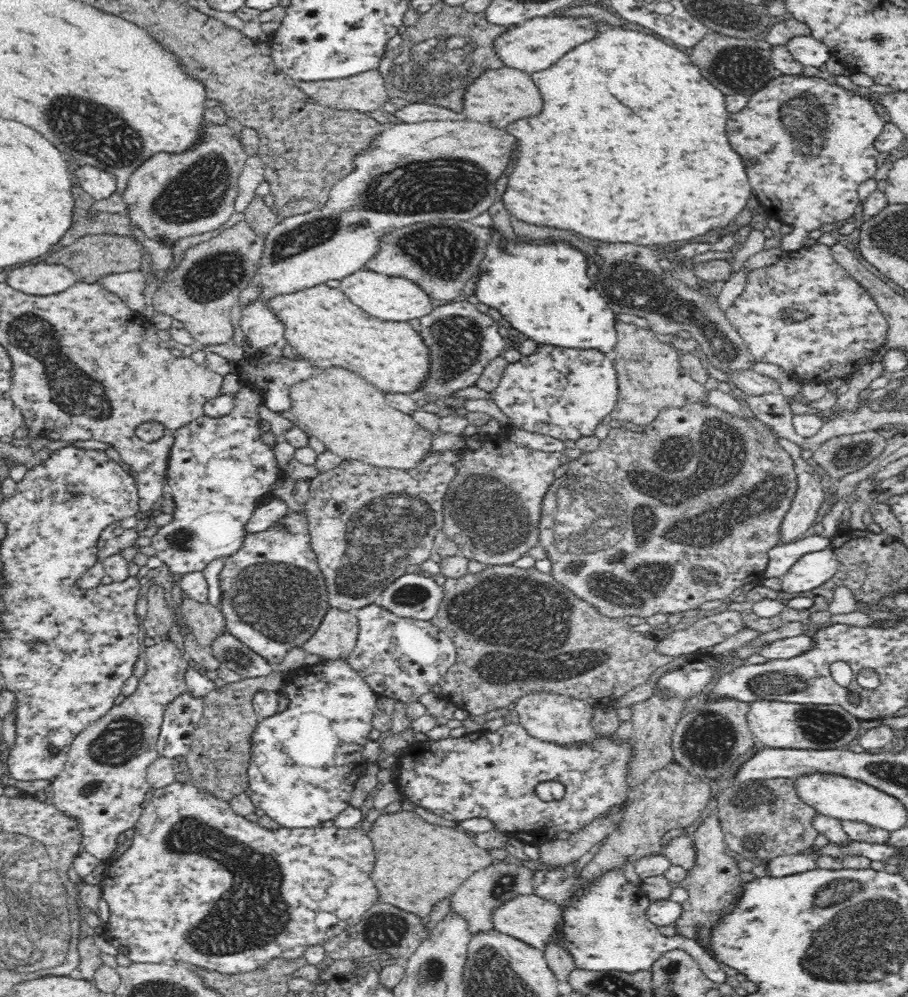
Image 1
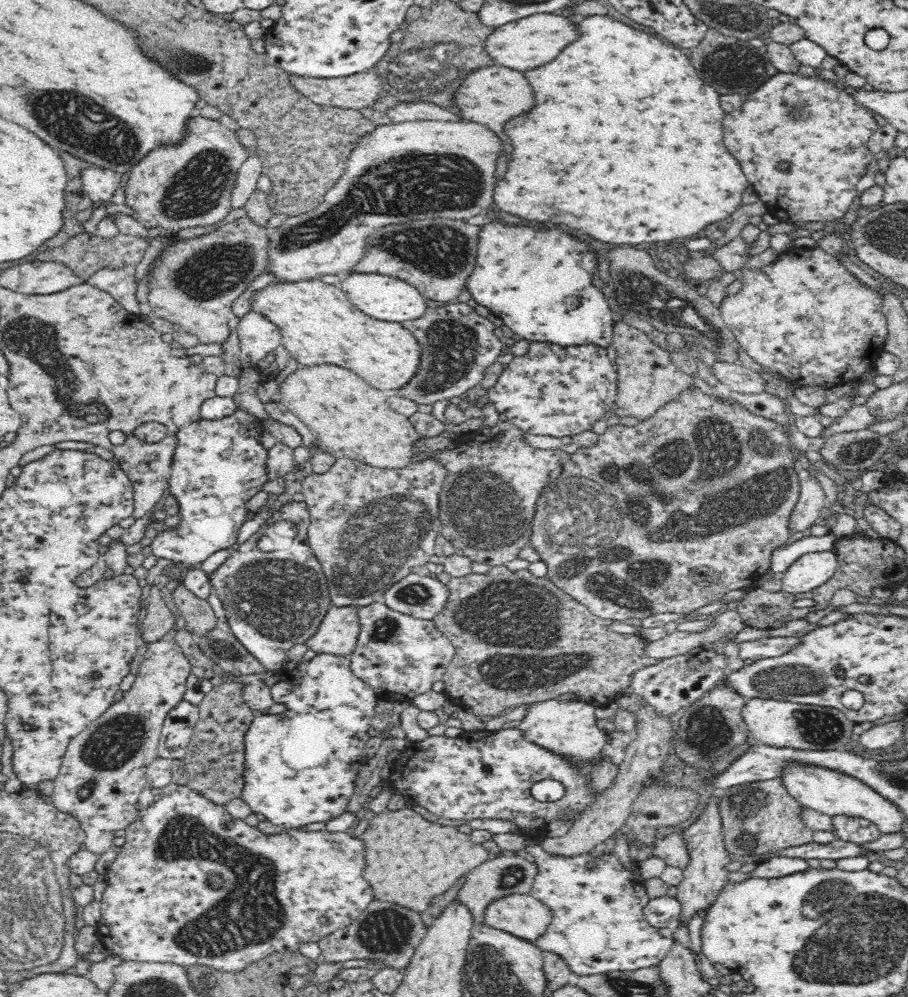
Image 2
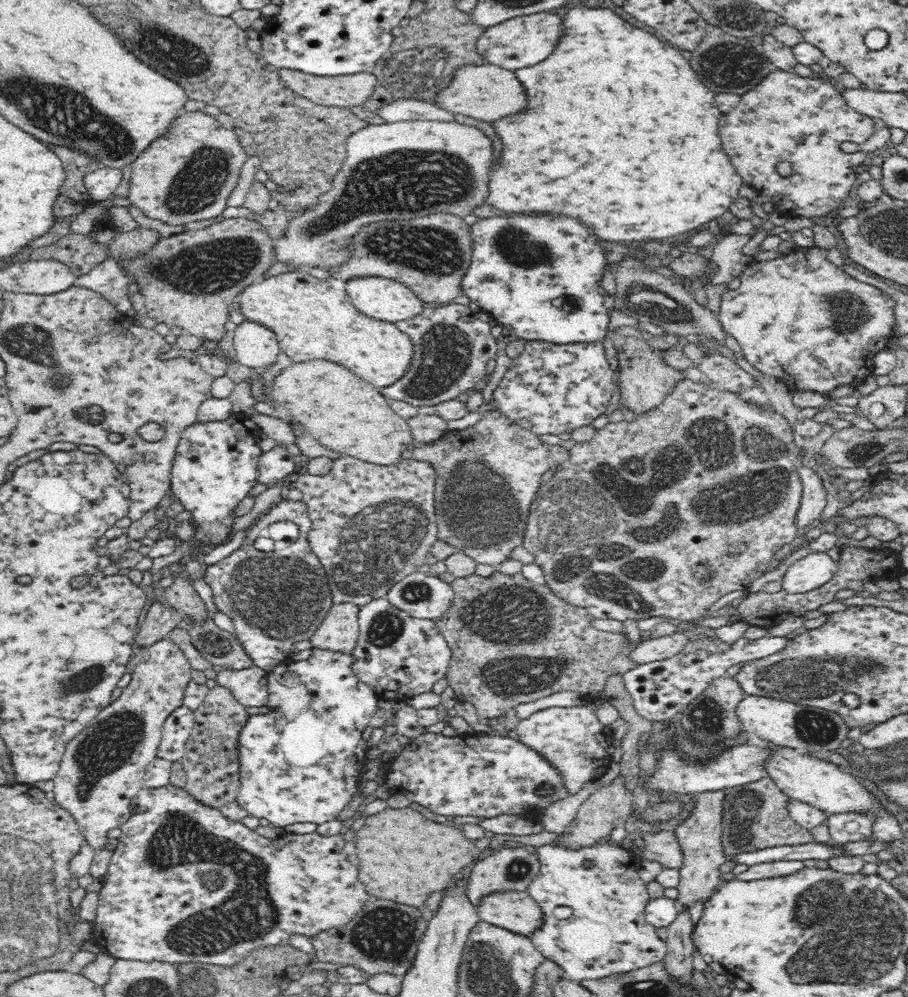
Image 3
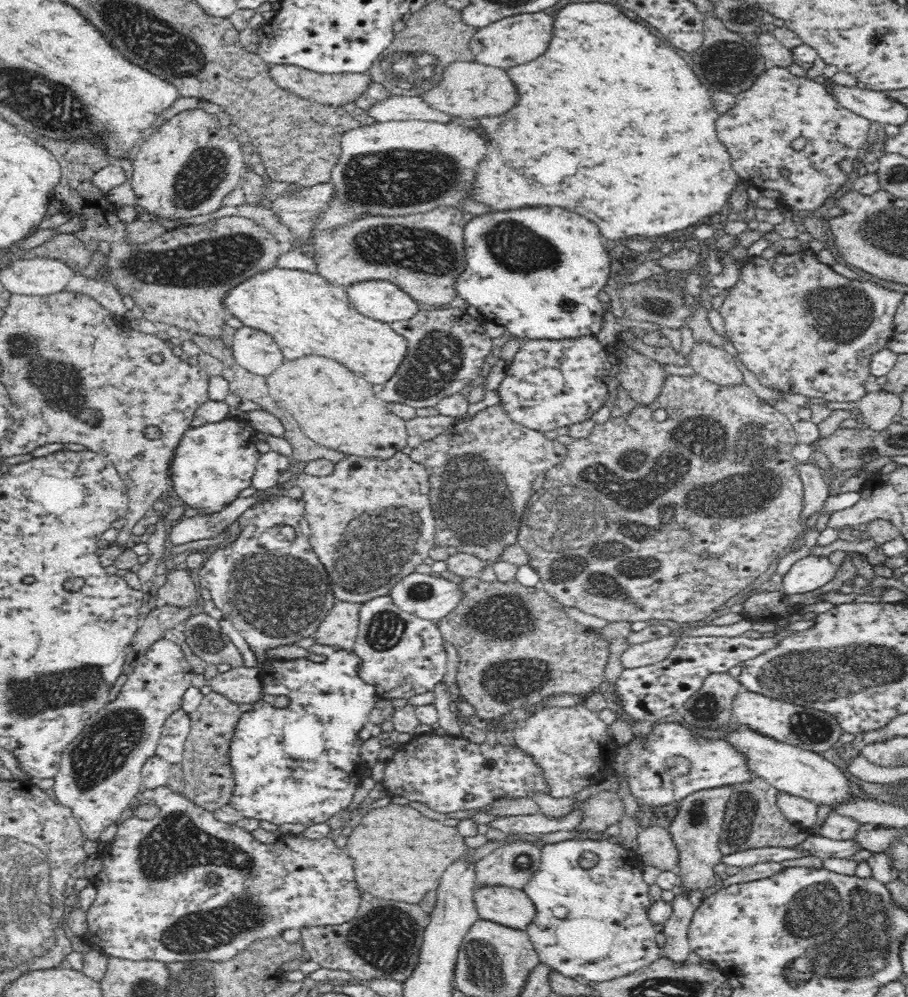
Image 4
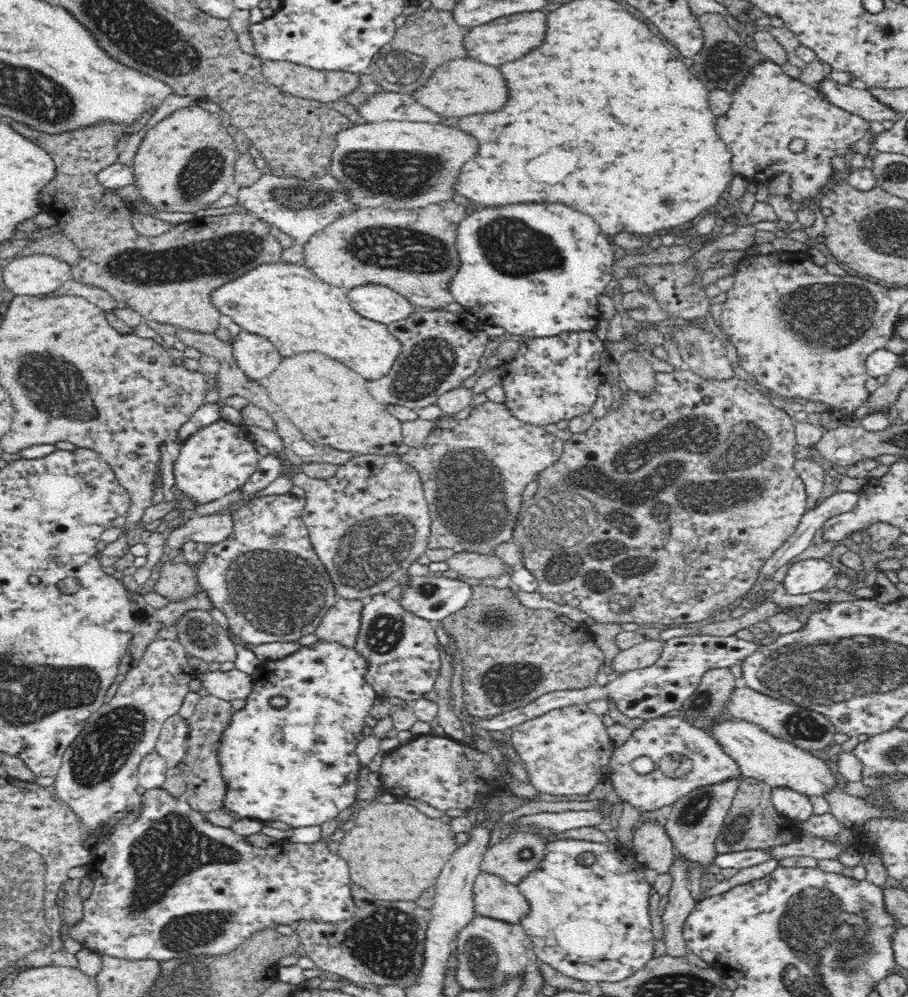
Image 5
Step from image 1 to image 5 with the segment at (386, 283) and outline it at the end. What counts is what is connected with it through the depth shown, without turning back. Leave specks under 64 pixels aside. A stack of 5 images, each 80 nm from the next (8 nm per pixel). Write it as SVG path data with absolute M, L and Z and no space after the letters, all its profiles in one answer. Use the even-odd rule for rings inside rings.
M365 285L347 294L357 314L385 325L404 320L415 312L413 305L404 296L386 286Z

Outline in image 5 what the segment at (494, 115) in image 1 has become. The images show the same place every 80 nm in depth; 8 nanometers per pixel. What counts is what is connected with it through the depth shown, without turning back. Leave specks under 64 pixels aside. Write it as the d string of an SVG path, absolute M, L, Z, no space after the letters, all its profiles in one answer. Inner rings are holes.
M466 57L440 64L430 76L430 80L427 80L423 87L416 89L412 96L422 106L430 108L440 116L460 118L500 110L504 106L504 100L508 100L508 88L498 67Z

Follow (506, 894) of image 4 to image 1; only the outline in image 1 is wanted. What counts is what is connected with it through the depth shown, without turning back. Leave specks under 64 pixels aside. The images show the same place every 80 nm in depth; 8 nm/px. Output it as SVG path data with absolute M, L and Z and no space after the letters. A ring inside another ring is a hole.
M533 893L516 896L493 910L493 928L541 951L552 940L561 910Z

